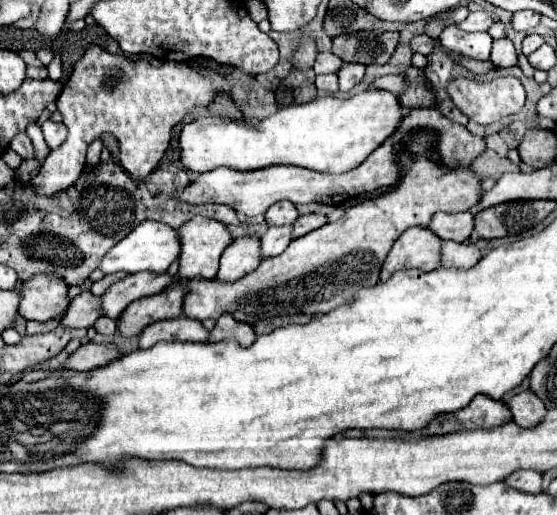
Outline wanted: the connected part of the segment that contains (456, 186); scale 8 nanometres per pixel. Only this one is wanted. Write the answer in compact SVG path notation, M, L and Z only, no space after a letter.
M417 130L409 136L409 152L416 160L409 160L409 152L397 154L401 166L407 166L407 176L393 188L377 196L375 200L363 200L349 208L349 212L337 222L325 224L305 238L293 240L283 254L265 258L255 272L237 282L221 280L189 280L189 292L185 294L183 314L195 320L217 320L229 312L235 320L255 324L275 316L309 314L321 316L331 310L351 304L361 288L375 286L379 282L381 264L391 250L397 236L407 228L427 228L435 212L465 212L471 210L481 196L481 182L471 168L445 168L437 166L429 158L435 144L431 130Z

